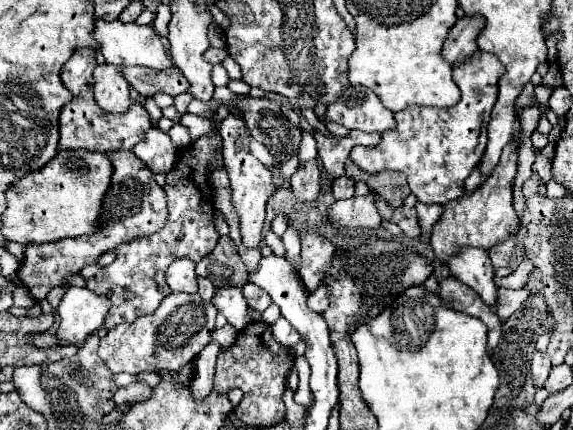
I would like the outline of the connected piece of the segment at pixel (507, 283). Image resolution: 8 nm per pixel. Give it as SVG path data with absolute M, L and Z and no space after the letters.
M524 259L522 263L520 263L520 267L514 271L514 273L510 273L508 277L502 277L502 279L498 279L498 277L494 277L494 283L496 283L496 287L506 287L506 289L520 289L520 287L524 287L526 285L526 279L528 279L528 275L532 273L532 263L528 261L528 259Z

